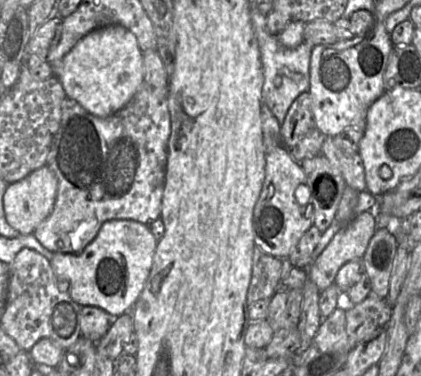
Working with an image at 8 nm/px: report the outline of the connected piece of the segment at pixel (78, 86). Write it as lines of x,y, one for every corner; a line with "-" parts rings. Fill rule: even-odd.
121,25
97,28
84,36
65,55
57,75
68,98
102,118
123,108
140,88
143,77
143,51
135,35

